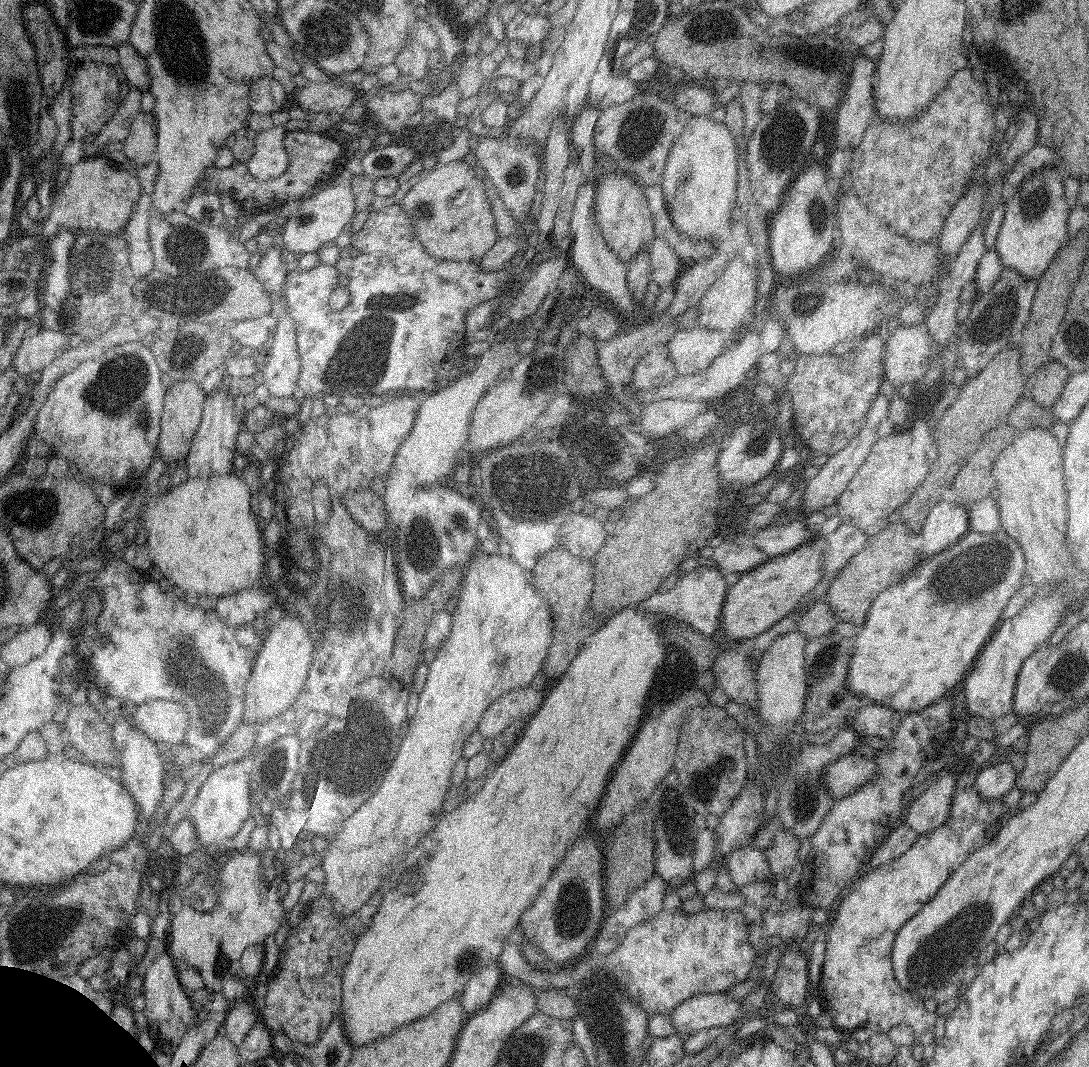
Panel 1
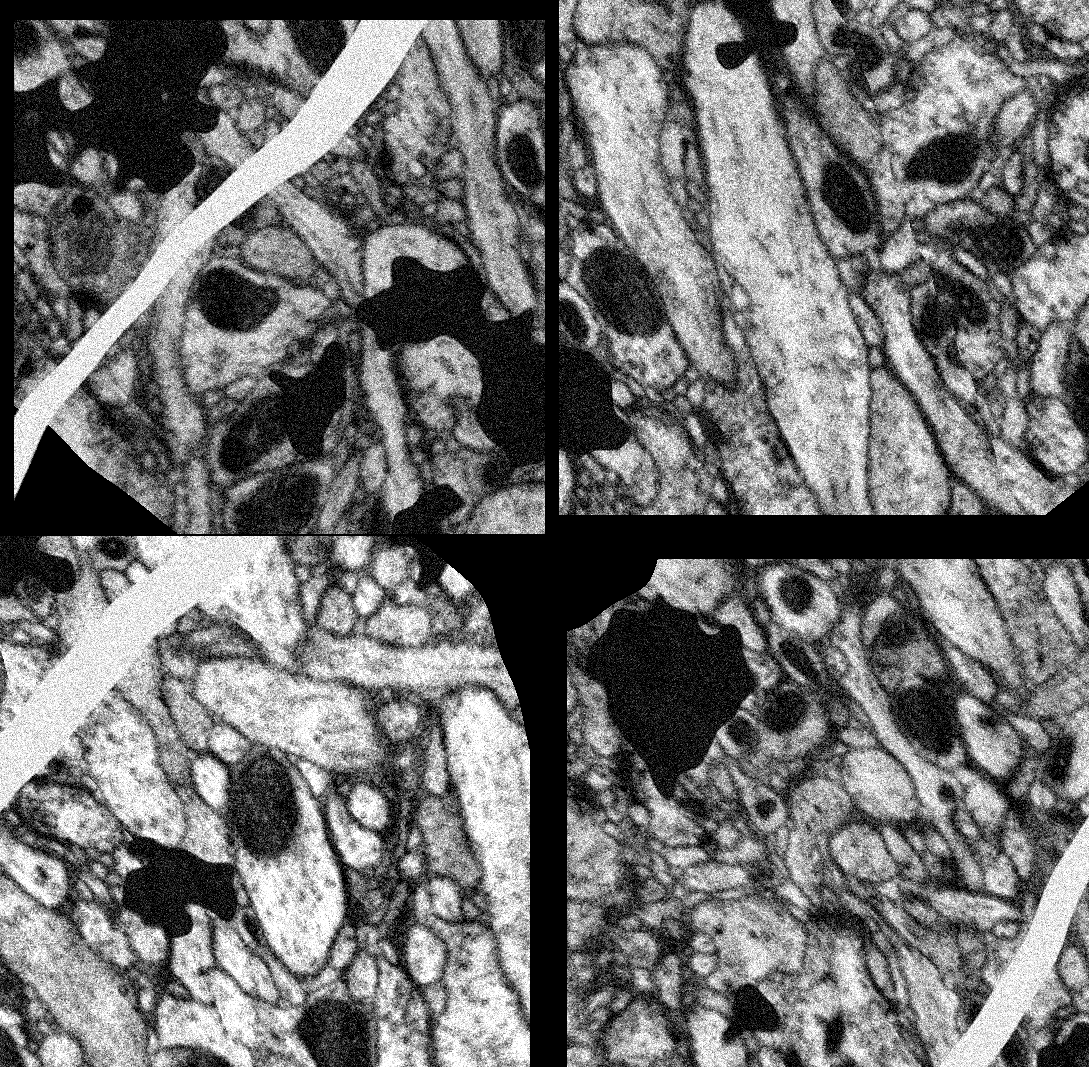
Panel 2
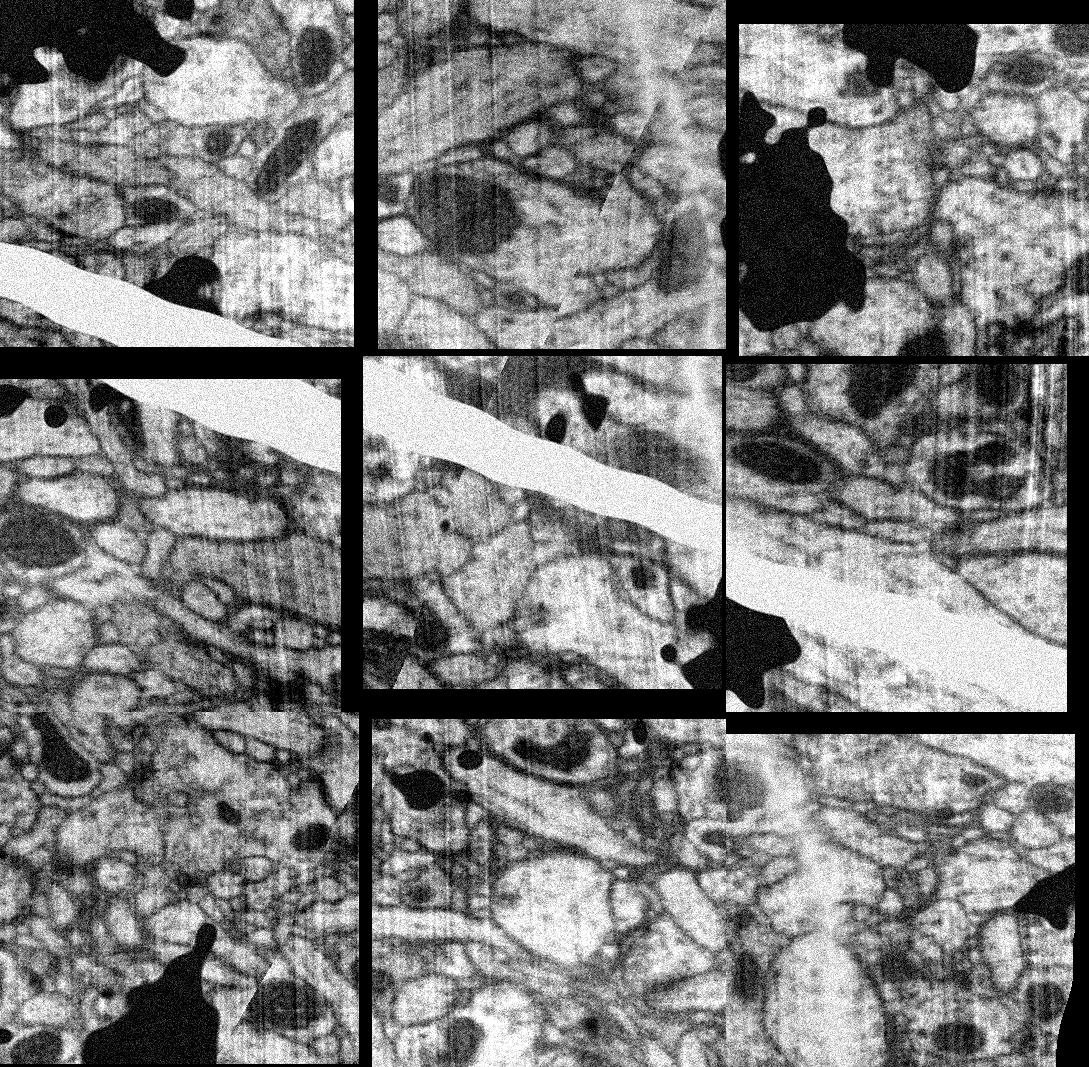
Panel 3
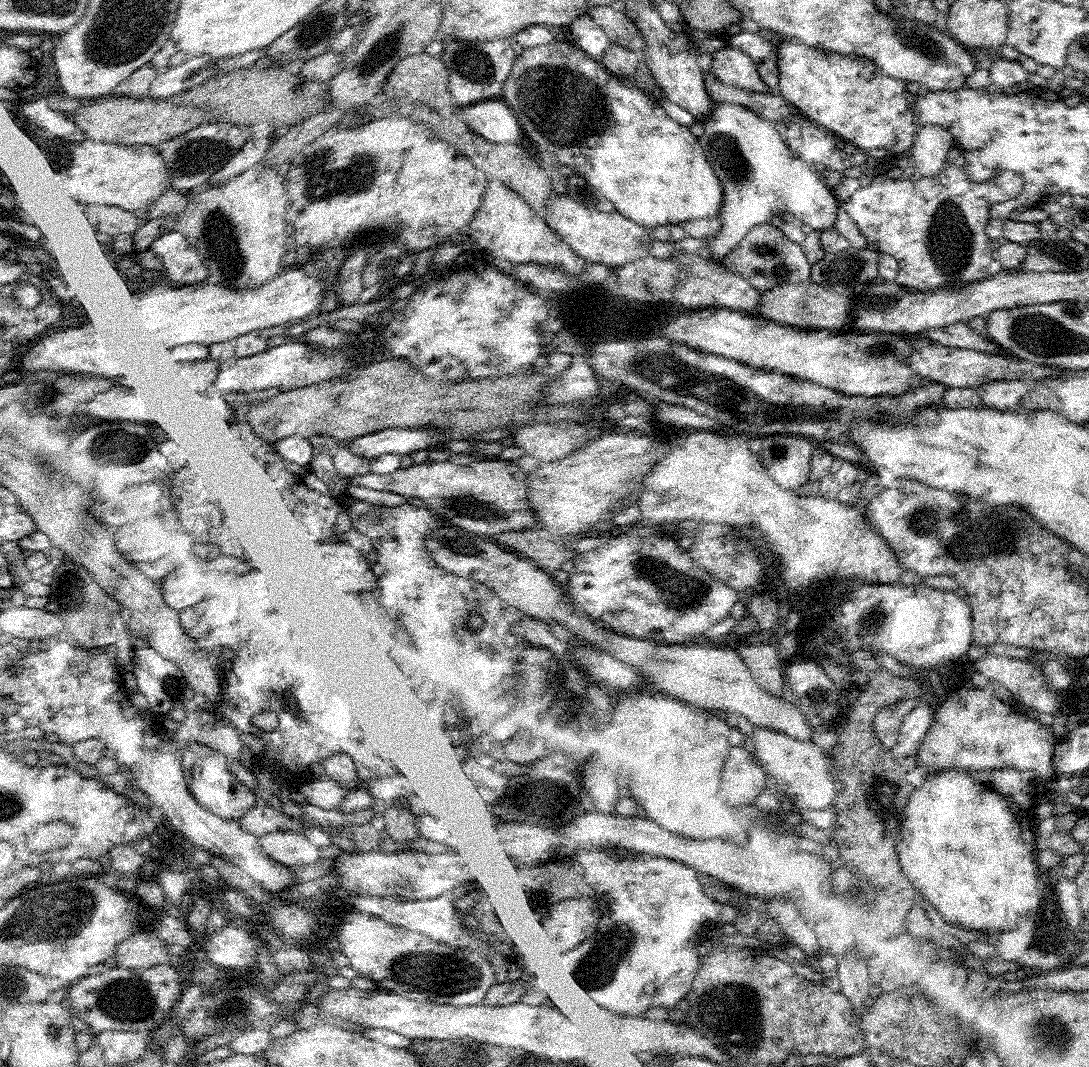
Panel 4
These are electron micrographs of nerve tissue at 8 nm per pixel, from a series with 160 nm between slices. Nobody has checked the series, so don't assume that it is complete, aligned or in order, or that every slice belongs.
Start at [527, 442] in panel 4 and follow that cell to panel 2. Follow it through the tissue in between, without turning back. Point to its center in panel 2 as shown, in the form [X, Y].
[58, 1052]

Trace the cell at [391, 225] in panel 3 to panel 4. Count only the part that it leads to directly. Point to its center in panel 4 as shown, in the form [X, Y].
[494, 121]

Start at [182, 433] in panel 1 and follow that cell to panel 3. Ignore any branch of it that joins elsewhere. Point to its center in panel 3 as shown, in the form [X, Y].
[419, 1002]

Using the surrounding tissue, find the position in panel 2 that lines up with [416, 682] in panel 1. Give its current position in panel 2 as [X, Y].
[593, 200]

